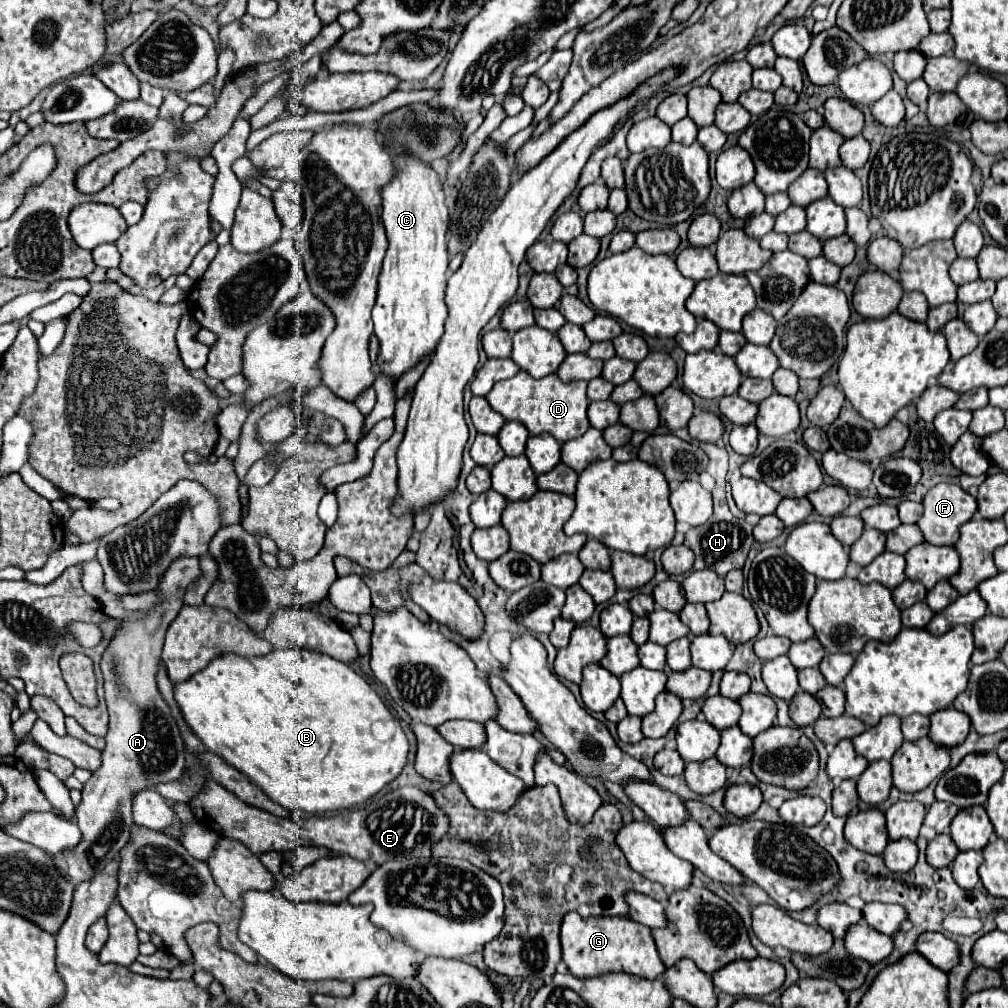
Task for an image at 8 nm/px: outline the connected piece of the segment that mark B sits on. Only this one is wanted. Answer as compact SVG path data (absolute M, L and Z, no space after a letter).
M280 649L280 651L270 651L264 657L254 657L254 659L242 659L240 655L224 655L214 659L204 671L198 675L190 677L186 683L180 683L174 687L174 699L180 705L180 711L190 725L190 729L204 741L208 751L220 753L220 757L242 771L252 783L262 787L262 791L278 805L296 811L308 811L308 813L330 813L330 811L342 811L342 809L352 809L368 799L372 799L378 791L382 791L388 783L392 783L404 769L406 757L408 757L408 739L398 723L398 719L388 711L384 701L378 697L378 693L346 663L332 659L330 655L324 655L320 651L308 651L308 649Z

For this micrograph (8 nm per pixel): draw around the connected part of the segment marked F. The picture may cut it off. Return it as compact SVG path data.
M938 483L922 499L924 515L918 527L932 545L954 545L960 537L958 527L976 513L976 499L960 485Z

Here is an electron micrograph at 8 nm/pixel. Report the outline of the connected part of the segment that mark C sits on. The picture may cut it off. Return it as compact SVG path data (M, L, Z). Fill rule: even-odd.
M396 155L394 167L396 177L382 189L382 219L388 233L388 251L384 257L382 273L378 279L378 299L372 309L374 321L374 335L380 341L380 353L376 359L378 373L398 381L406 371L414 369L426 357L432 357L440 337L444 335L444 321L448 317L444 305L444 289L448 279L448 251L446 251L446 231L448 231L448 209L444 205L444 189L438 173L432 165L410 157L410 155Z

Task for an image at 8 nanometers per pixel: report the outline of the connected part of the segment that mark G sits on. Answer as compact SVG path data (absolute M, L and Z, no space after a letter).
M568 913L562 921L560 939L562 959L570 973L580 979L592 979L606 973L630 973L642 979L656 979L666 971L652 937L652 929L634 923L628 917L582 919L578 913Z

